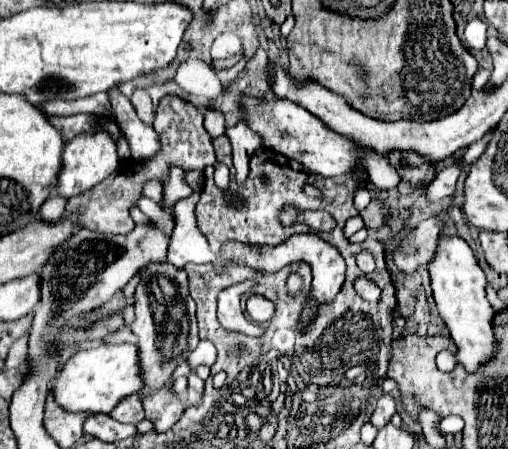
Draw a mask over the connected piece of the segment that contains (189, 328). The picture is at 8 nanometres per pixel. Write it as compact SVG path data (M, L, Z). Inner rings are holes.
M149 263L143 269L141 283L135 291L135 321L131 323L133 333L139 337L139 353L143 365L143 407L145 417L155 423L155 431L163 433L171 429L185 411L181 399L177 399L171 387L165 387L175 367L189 357L197 347L197 319L195 301L189 295L187 273L171 263Z

